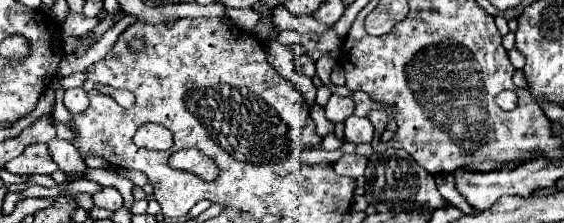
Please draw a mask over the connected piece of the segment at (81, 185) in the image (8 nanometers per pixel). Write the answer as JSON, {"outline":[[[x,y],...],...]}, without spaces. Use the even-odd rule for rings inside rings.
{"outline":[[[82,178],[80,180],[70,182],[63,188],[63,190],[67,190],[67,192],[73,192],[73,194],[80,192],[94,195],[96,192],[101,190],[101,188],[102,187],[98,183]]]}

